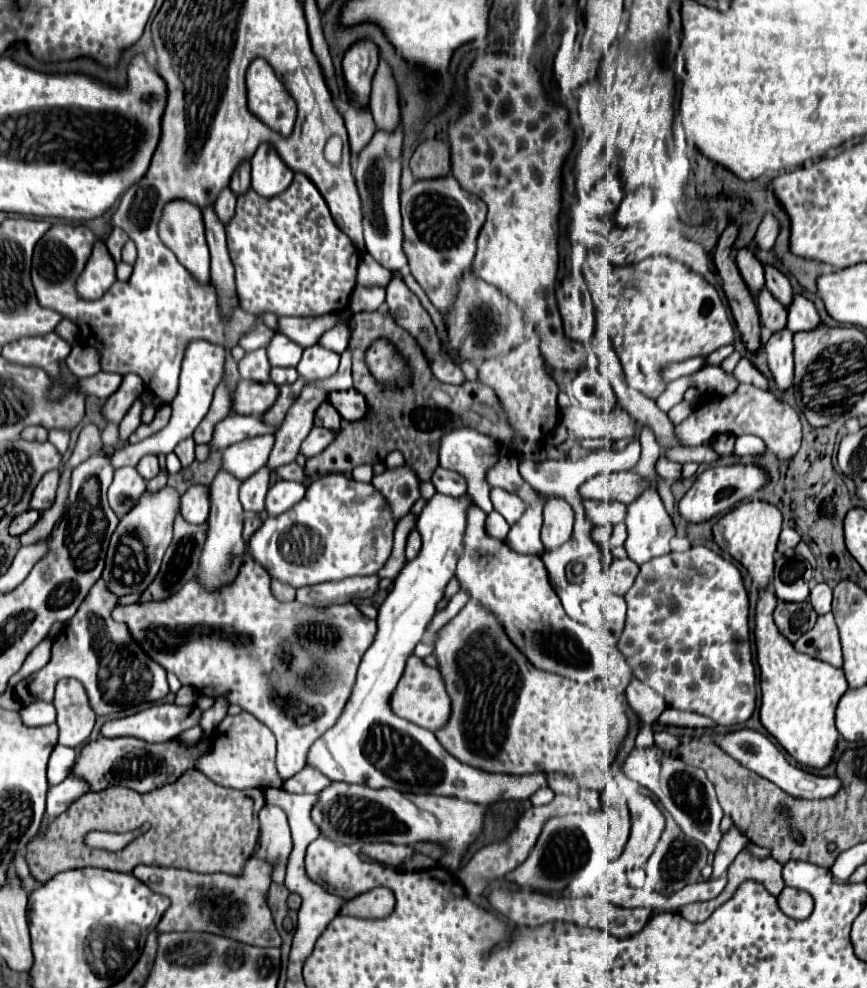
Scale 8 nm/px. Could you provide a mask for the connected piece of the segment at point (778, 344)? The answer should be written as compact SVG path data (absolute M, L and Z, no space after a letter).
M783 328L775 332L765 344L769 370L773 374L779 392L785 392L793 384L793 342L791 340L793 334L787 328Z

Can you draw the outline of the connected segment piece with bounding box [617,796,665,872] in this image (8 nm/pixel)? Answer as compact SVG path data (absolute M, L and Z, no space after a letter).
M647 796L631 798L629 810L631 810L631 834L621 858L617 860L621 872L641 868L647 862L665 826L661 810Z

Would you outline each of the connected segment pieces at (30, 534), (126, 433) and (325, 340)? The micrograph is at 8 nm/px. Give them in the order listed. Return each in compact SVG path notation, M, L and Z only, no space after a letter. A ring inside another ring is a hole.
M69 470L61 472L61 484L59 484L59 492L57 492L53 506L41 514L39 522L37 522L31 530L27 530L25 534L21 534L21 544L23 544L23 546L35 544L35 542L39 542L39 540L47 538L47 536L49 536L49 532L53 530L55 522L59 520L61 514L63 514L63 508L65 508L67 490L69 490L70 486L70 474L71 472L69 472Z
M139 398L139 400L131 406L131 410L129 410L127 416L123 418L123 422L119 424L119 434L121 434L123 440L127 440L127 438L137 430L137 426L141 424L141 412L143 412L143 408L145 408L145 402Z
M347 320L341 322L341 324L337 324L327 334L323 334L323 338L321 338L319 344L325 346L325 348L329 348L329 350L333 350L333 352L337 352L337 354L343 354L345 348L347 348L347 344L349 344L349 326L347 326Z

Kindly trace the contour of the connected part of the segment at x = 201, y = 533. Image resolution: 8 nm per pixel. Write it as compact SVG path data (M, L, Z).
M177 516L177 522L173 524L173 542L169 544L165 556L163 556L163 564L159 574L155 576L155 580L149 584L149 588L141 594L139 604L141 602L153 602L153 600L163 600L173 596L177 590L181 590L181 586L185 586L185 582L189 582L189 578L193 578L195 570L197 570L197 562L203 550L203 542L205 542L205 532L207 532L207 524L201 526L191 526L187 524L181 516Z

